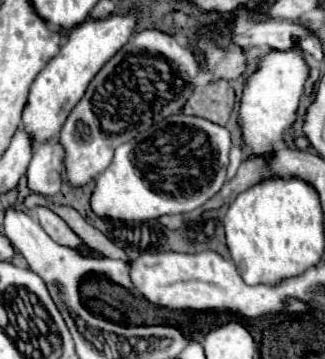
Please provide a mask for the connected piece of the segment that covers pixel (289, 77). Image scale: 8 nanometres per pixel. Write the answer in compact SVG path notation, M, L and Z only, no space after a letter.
M299 47L287 51L271 51L269 55L261 57L259 69L247 81L239 107L243 139L249 147L249 153L271 153L273 145L283 141L285 133L295 121L295 111L299 105L299 97L303 95L307 75L309 65Z

